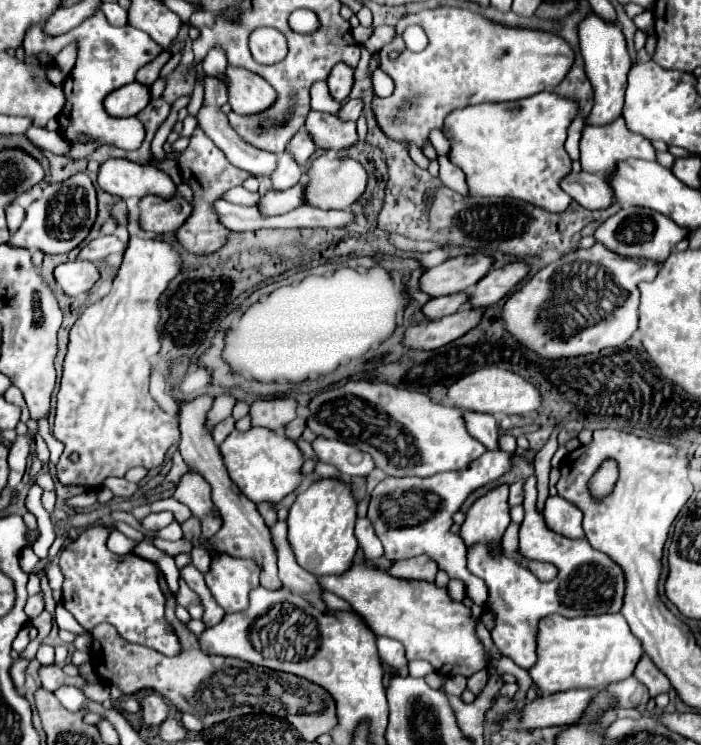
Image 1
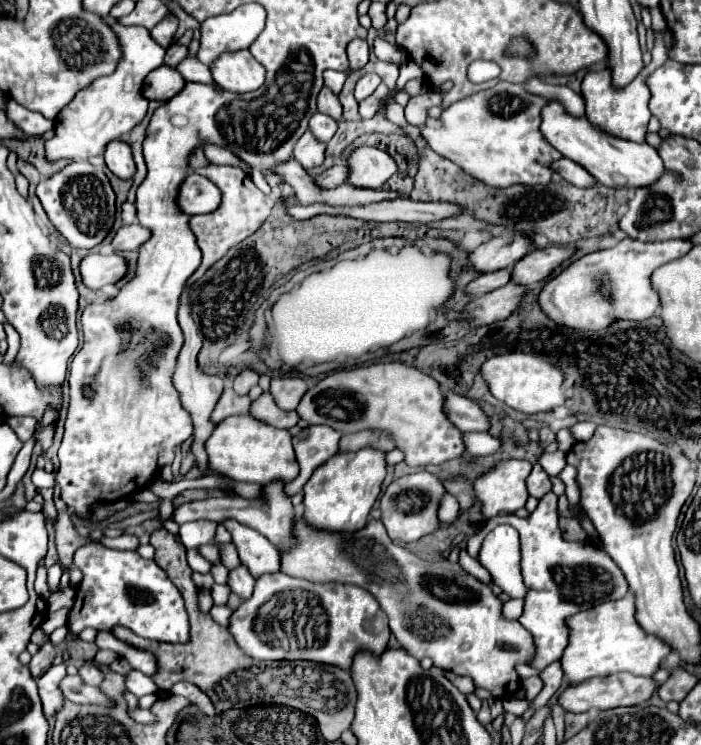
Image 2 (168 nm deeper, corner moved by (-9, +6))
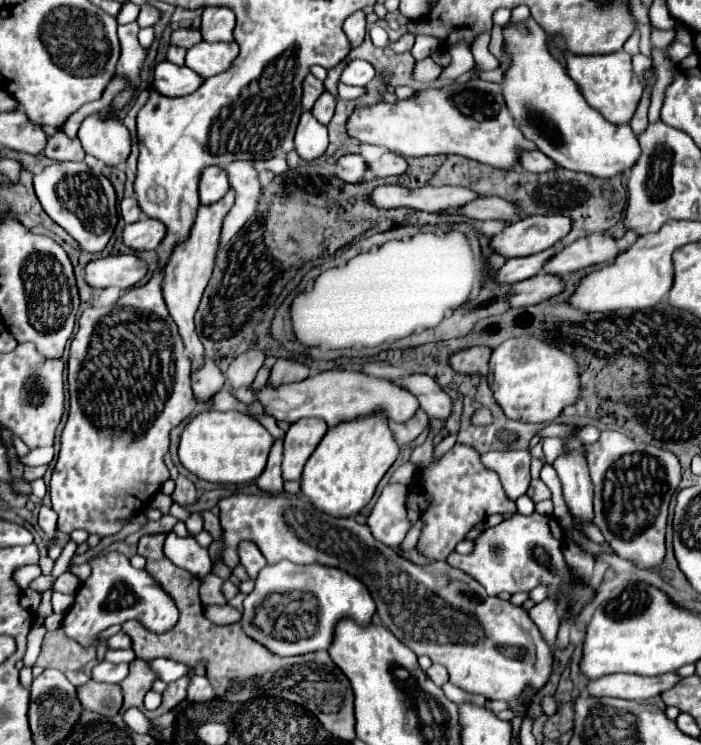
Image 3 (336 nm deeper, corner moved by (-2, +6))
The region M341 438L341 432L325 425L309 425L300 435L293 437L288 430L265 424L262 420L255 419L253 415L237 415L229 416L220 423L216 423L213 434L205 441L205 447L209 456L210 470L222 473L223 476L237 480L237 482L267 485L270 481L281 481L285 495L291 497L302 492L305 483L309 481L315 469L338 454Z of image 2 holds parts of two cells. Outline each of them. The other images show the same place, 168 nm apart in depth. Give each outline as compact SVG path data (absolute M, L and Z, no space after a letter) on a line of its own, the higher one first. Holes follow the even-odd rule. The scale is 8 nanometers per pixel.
M253 415L229 416L216 423L213 434L205 441L209 469L237 482L267 485L270 481L281 481L283 485L288 484L300 472L293 438L288 430L265 424Z
M309 425L293 438L293 446L300 472L295 480L284 484L287 497L302 492L315 469L339 452L342 433L325 425Z

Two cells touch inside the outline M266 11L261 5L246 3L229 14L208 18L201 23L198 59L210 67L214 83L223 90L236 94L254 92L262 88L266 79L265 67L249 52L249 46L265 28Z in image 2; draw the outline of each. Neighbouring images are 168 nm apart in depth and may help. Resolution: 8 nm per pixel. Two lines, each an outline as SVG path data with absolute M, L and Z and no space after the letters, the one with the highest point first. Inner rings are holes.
M246 3L239 6L229 14L221 14L208 18L201 23L200 47L198 49L198 59L207 67L212 65L212 61L217 60L218 55L226 52L238 52L241 49L248 49L265 28L266 11L261 5Z
M249 49L218 55L210 65L214 83L236 94L254 92L262 88L266 79L265 67L252 56Z

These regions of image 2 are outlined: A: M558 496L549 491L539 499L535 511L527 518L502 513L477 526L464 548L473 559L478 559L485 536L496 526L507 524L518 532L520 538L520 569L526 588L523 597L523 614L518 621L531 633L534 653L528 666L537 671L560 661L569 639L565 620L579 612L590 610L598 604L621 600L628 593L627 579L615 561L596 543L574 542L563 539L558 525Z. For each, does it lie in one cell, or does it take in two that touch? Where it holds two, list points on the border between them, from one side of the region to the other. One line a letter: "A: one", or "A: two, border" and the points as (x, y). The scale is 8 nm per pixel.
A: one

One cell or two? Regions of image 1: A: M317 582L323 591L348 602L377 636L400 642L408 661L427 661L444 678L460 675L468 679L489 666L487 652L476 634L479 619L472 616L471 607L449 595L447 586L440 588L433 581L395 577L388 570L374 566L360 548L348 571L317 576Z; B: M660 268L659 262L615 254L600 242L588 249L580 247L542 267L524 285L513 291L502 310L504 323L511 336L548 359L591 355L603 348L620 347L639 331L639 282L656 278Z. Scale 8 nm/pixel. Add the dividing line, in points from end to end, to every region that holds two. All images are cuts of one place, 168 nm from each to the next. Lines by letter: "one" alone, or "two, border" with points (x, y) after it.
A: one
B: one

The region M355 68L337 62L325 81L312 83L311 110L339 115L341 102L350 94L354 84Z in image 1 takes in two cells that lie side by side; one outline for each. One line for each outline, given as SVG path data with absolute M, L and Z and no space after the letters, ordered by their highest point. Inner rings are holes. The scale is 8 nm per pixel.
M337 62L330 75L325 80L330 90L330 95L335 101L341 103L350 94L354 84L355 68L344 62Z
M326 81L313 82L310 96L311 110L339 115L342 104L335 101L333 96L330 95L330 90Z

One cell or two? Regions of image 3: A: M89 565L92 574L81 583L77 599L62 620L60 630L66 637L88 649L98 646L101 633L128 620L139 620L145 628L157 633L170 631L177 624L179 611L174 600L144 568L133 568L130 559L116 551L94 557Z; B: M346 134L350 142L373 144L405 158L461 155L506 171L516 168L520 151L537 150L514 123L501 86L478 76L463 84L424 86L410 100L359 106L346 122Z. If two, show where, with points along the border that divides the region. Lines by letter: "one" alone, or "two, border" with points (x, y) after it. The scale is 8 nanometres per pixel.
A: one
B: one

